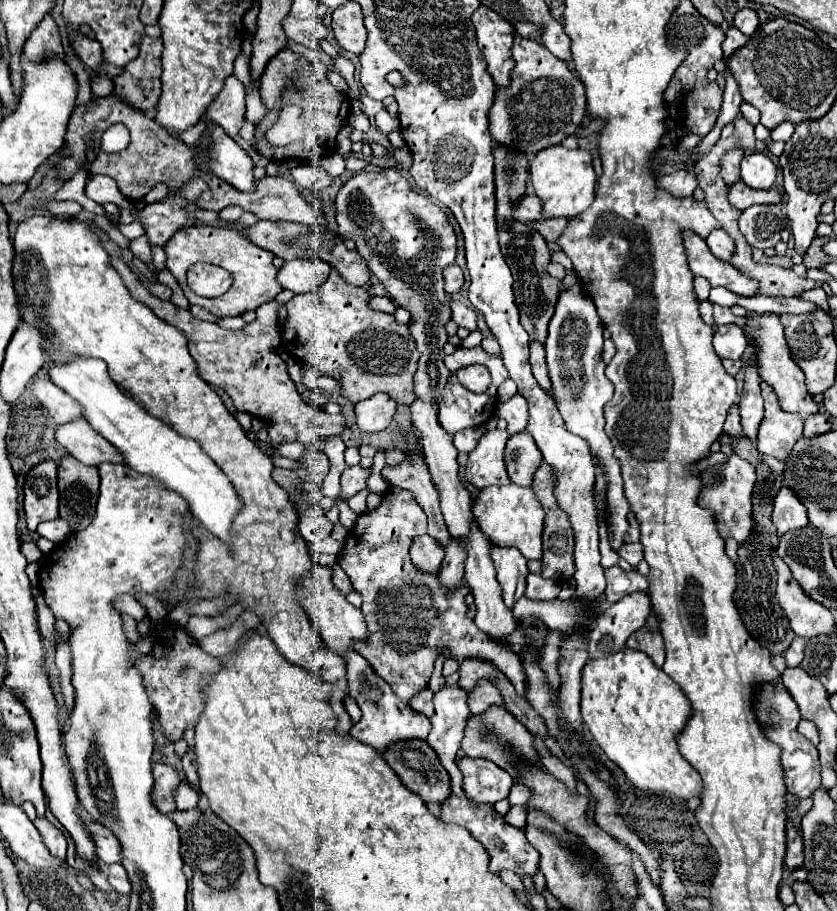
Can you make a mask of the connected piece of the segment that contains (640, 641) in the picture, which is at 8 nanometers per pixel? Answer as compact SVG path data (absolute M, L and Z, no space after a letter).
M644 626L644 628L640 628L636 634L632 634L628 638L626 646L632 648L632 650L646 652L654 660L654 664L658 668L662 668L662 664L664 664L664 640L662 640L660 632L650 630L650 628Z

